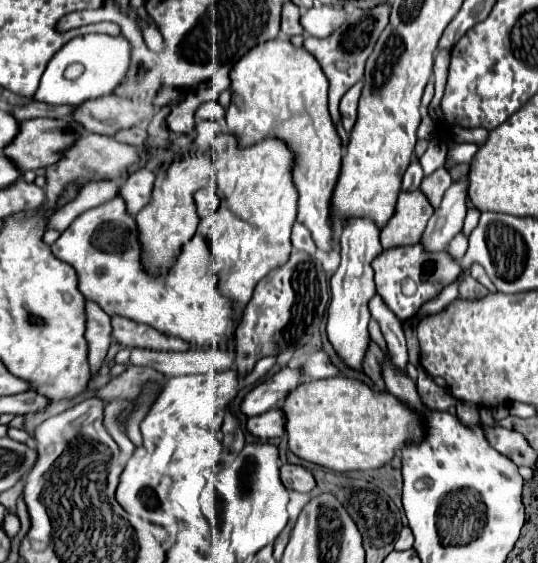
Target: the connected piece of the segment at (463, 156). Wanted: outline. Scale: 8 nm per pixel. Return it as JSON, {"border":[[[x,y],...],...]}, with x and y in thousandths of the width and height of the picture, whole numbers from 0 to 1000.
{"border":[[[864,252],[864,256],[849,256],[849,259],[842,259],[842,266],[835,270],[835,295],[842,295],[842,291],[857,291],[857,288],[875,288],[875,281],[883,277],[883,270],[887,270],[887,256],[872,256],[872,252]]]}

